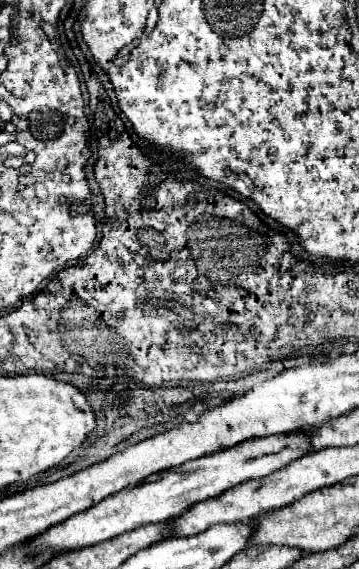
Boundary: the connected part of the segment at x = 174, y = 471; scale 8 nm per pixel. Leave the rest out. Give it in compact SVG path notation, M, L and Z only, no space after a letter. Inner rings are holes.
M288 432L288 434L276 434L276 436L264 436L264 438L250 438L250 440L244 440L236 446L232 446L232 448L226 448L222 452L186 462L182 466L176 466L176 468L170 468L164 472L156 472L156 474L148 476L146 480L142 480L140 484L128 486L114 496L108 496L100 504L80 512L78 516L72 516L66 522L52 526L48 532L30 540L28 546L34 552L42 550L46 546L52 546L58 552L76 550L82 546L104 542L108 538L130 532L130 530L144 526L144 524L178 518L196 502L220 496L222 492L226 492L226 490L230 490L246 480L260 480L276 470L282 470L290 462L294 462L310 452L312 452L310 436L304 432Z

